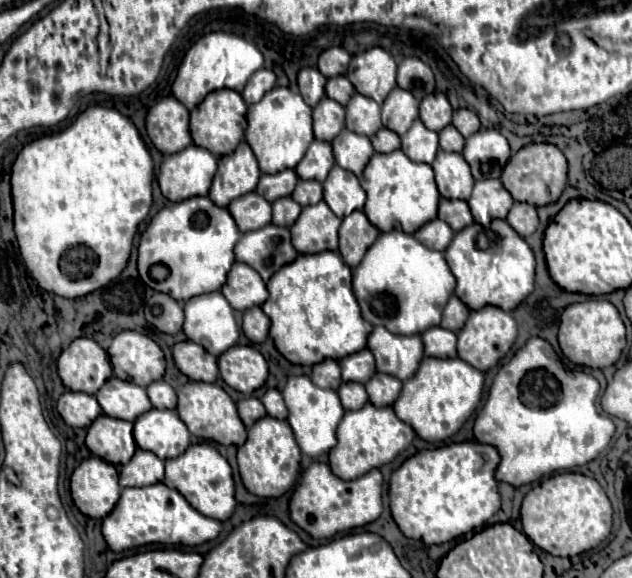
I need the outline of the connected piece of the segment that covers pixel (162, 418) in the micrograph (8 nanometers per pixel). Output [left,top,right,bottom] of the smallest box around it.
[134,409,190,461]

